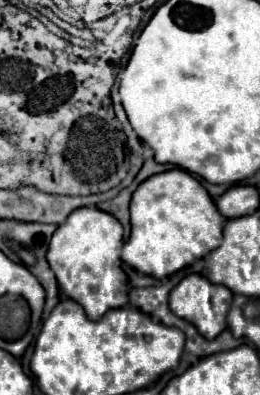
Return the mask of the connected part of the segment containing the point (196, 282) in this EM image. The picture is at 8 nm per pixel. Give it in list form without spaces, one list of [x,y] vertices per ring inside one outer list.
[[[188,274],[170,292],[170,310],[176,316],[192,322],[204,338],[212,340],[226,328],[226,314],[228,314],[228,308],[232,304],[232,298],[234,296],[226,286],[216,286],[216,284],[208,282],[208,278],[204,278],[200,274]]]

